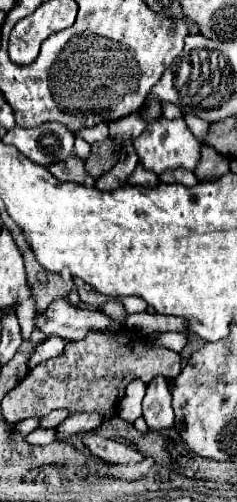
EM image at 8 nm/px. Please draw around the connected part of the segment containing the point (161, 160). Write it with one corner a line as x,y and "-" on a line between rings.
158,119
156,123
148,125
144,129
144,133
134,139
132,145
140,157
140,165
156,175
164,173
166,169
180,169
180,167
194,171
198,165
200,147
202,147
202,143
198,143
198,139
192,135
192,131
184,123
184,119
172,119
172,121

